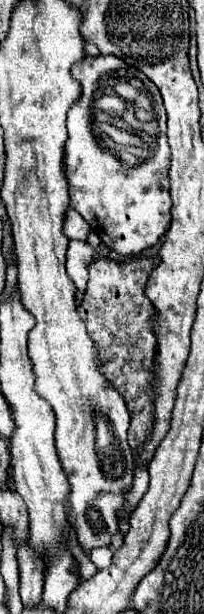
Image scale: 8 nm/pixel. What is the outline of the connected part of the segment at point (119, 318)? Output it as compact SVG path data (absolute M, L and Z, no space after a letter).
M109 257L93 259L89 269L87 289L83 293L81 303L77 305L77 313L87 325L87 335L91 337L97 357L99 369L103 377L119 391L127 403L127 411L131 417L129 425L129 447L135 451L147 437L151 435L151 409L155 393L149 393L153 381L153 357L155 357L155 335L153 335L153 317L155 309L145 297L145 285L151 269L157 265L157 257L129 257L123 261L115 261Z

